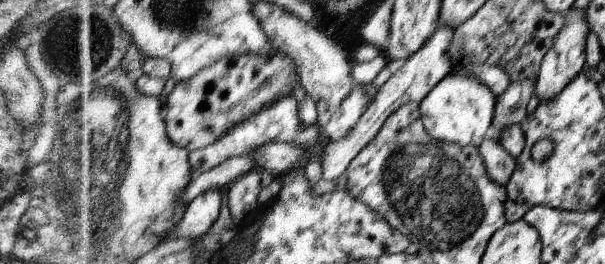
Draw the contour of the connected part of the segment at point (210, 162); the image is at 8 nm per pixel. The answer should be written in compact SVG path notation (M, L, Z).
M292 96L282 98L276 105L270 106L267 110L262 110L260 114L254 114L252 118L236 124L228 134L224 134L218 142L214 142L208 148L191 150L192 165L199 173L215 170L218 166L224 165L230 158L244 157L246 154L254 153L262 146L272 142L283 142L290 144L300 144L306 150L315 146L320 140L320 126L304 126L300 110L298 110L298 100Z

